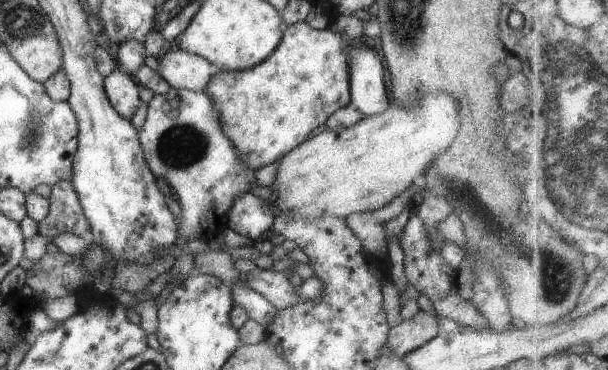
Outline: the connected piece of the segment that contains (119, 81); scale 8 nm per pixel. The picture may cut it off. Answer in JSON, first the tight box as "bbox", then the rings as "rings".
{"bbox":[103,69,141,120],"rings":[[[114,69],[109,75],[103,77],[103,88],[113,109],[121,117],[130,120],[141,103],[138,98],[140,87],[135,79]]]}

